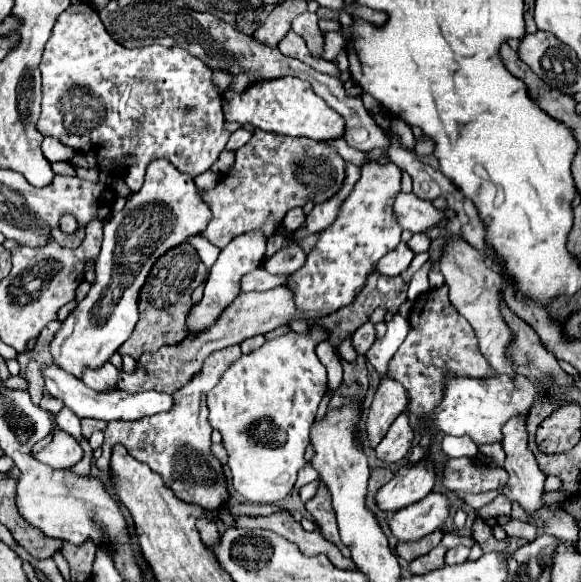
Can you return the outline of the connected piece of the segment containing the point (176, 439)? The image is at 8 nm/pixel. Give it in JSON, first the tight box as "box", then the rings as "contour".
{"box":[96,345,242,509],"contour":[[[240,345],[226,347],[222,351],[212,353],[204,367],[194,379],[174,393],[176,407],[170,413],[156,413],[152,417],[144,417],[140,421],[112,421],[104,431],[104,445],[102,457],[96,459],[96,467],[106,473],[110,467],[110,449],[114,443],[122,443],[128,453],[146,463],[152,471],[160,473],[164,483],[186,503],[196,503],[204,509],[218,509],[230,495],[226,491],[226,479],[222,473],[222,465],[210,451],[210,433],[212,427],[208,423],[208,409],[206,409],[206,393],[220,381],[222,373],[242,357]]]}

